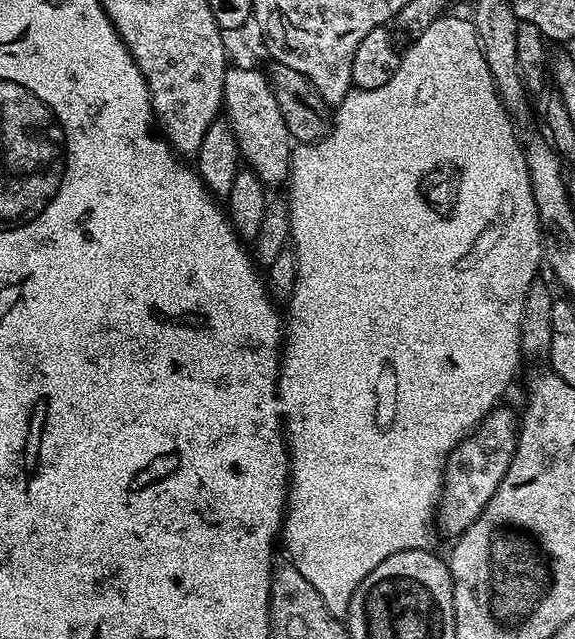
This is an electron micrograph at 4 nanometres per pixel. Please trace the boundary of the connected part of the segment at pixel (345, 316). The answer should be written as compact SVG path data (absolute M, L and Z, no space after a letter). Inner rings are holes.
M450 16L438 18L436 22L429 24L429 28L425 28L425 32L421 32L421 36L414 38L408 46L411 47L402 51L399 67L397 72L393 72L389 84L381 84L381 88L376 90L352 89L351 93L345 96L345 100L334 111L333 125L327 131L327 135L320 138L318 142L296 145L291 152L291 172L289 175L289 187L291 186L291 198L289 197L291 237L289 242L293 250L295 246L296 278L295 291L291 294L291 303L288 304L287 310L285 306L285 341L281 351L279 388L277 391L279 409L285 423L287 452L291 460L281 542L282 545L283 542L287 545L286 557L297 568L297 572L301 572L301 576L305 576L305 580L309 580L309 584L313 584L313 588L317 588L317 592L321 592L321 596L325 600L325 608L329 608L331 615L340 620L346 619L351 597L353 592L357 592L361 580L365 580L365 576L369 576L369 572L373 572L373 568L377 568L377 564L381 564L381 560L389 560L389 556L393 556L397 552L426 550L432 545L430 542L434 540L436 534L436 511L443 493L444 470L447 467L448 455L455 447L458 447L466 436L476 429L492 410L500 405L499 397L506 392L507 385L514 380L515 369L518 368L519 362L521 363L519 345L521 344L521 312L525 309L525 296L531 285L540 277L539 265L542 262L544 265L545 262L545 250L543 254L545 231L539 224L539 209L533 200L533 188L531 187L529 168L527 167L525 146L522 141L519 143L519 138L515 135L514 124L516 125L516 123L513 121L512 115L508 114L507 109L503 107L503 102L499 99L499 94L495 90L493 76L489 72L489 64L485 64L485 56L479 43L479 32L475 28L474 21L467 19L466 22L463 18L450 18ZM442 166L452 166L459 173L459 187L455 190L455 196L453 192L455 207L452 208L451 214L447 215L438 214L434 210L436 207L429 201L425 190L423 194L423 177L426 174L433 173L434 170L441 169Z

